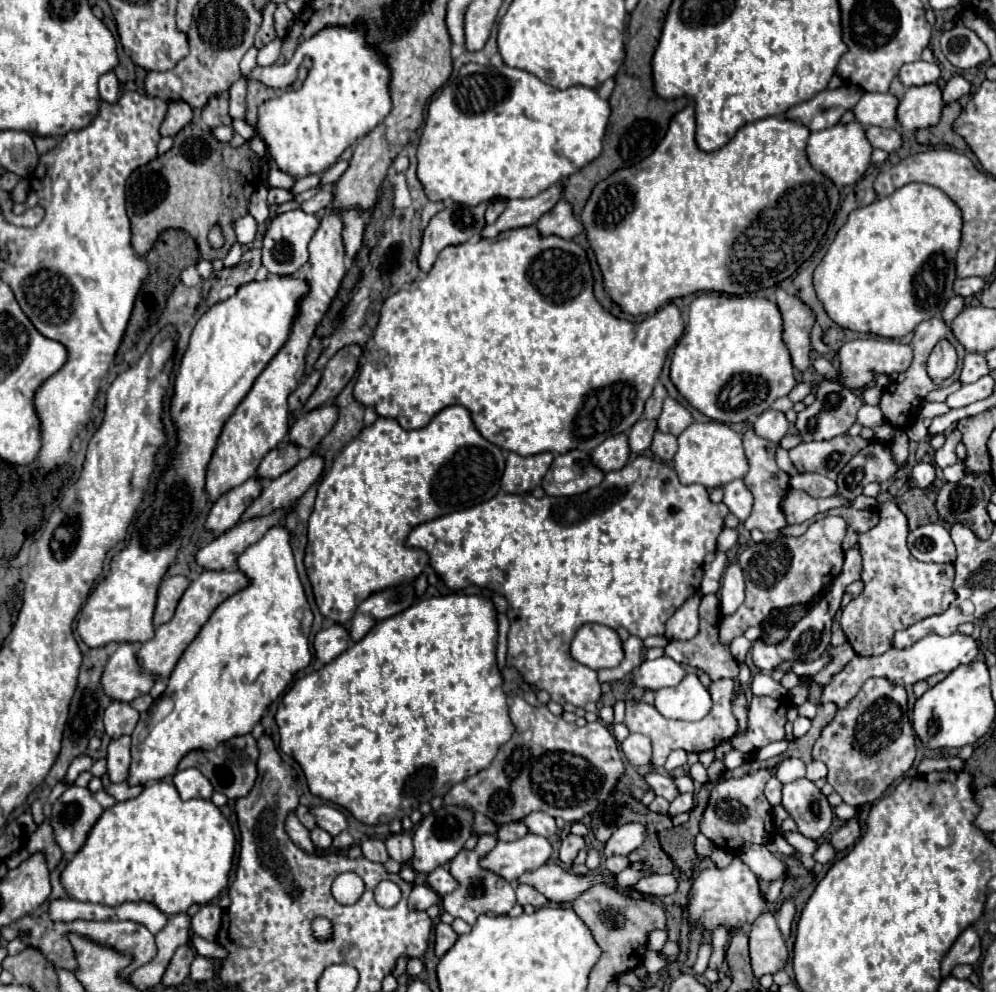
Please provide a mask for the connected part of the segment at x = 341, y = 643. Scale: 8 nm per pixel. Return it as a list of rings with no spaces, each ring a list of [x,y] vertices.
[[[332,624],[332,626],[324,628],[324,630],[320,630],[316,634],[316,638],[314,638],[314,652],[316,652],[316,658],[322,664],[332,662],[348,646],[350,646],[348,630],[344,626],[340,626],[340,624]]]

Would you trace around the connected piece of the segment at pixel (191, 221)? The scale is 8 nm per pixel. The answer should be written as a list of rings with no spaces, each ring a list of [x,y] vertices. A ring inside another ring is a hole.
[[[190,122],[178,132],[174,146],[166,154],[136,168],[126,180],[126,210],[132,222],[132,246],[144,256],[162,230],[182,228],[196,240],[202,258],[224,258],[236,242],[232,222],[248,214],[248,202],[254,190],[254,172],[244,146],[232,148],[230,144],[222,144],[208,126]],[[214,226],[220,226],[224,232],[222,248],[212,248],[208,242],[208,232]]]

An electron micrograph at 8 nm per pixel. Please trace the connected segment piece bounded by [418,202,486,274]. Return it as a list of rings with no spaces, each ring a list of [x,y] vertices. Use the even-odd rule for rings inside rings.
[[[446,202],[446,208],[438,212],[424,230],[422,248],[418,254],[418,266],[426,274],[434,266],[440,250],[446,246],[464,244],[472,238],[478,238],[484,224],[486,204],[464,206],[456,202]]]

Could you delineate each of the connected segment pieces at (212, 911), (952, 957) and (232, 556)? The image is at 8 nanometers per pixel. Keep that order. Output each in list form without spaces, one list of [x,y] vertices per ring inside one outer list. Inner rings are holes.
[[[204,904],[190,918],[190,930],[194,934],[202,936],[204,940],[214,942],[216,940],[216,932],[220,928],[220,916],[222,916],[222,908],[218,904]]]
[[[968,926],[952,944],[942,960],[942,976],[950,976],[950,970],[958,964],[974,964],[980,958],[980,938],[974,926]]]
[[[272,512],[270,516],[264,518],[254,518],[248,522],[236,524],[232,530],[220,534],[214,538],[210,544],[198,550],[196,554],[196,564],[206,568],[206,570],[234,570],[236,568],[236,558],[254,542],[258,542],[266,530],[274,524],[278,524],[284,518],[282,512]]]

